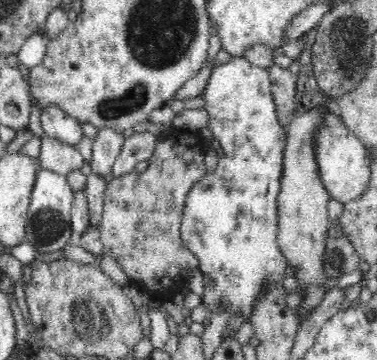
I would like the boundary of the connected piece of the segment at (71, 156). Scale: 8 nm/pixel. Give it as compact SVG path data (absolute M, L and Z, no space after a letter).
M44 134L38 156L41 169L56 172L66 176L72 170L79 170L83 166L82 154L76 145L70 145Z

